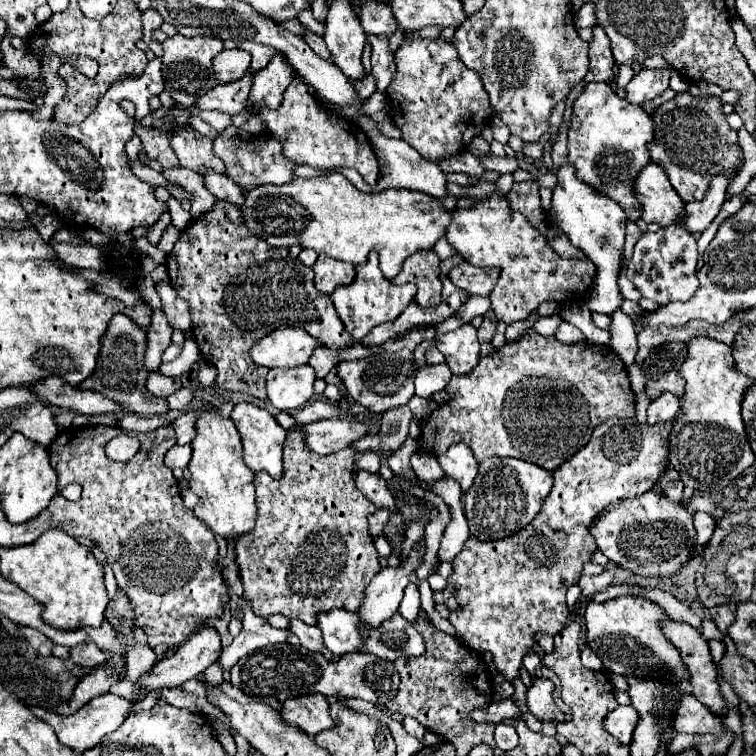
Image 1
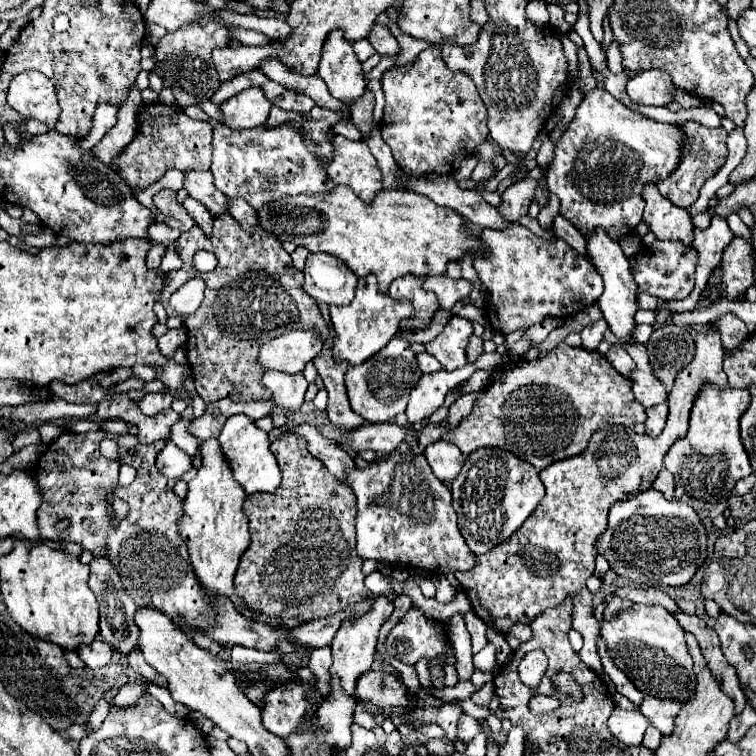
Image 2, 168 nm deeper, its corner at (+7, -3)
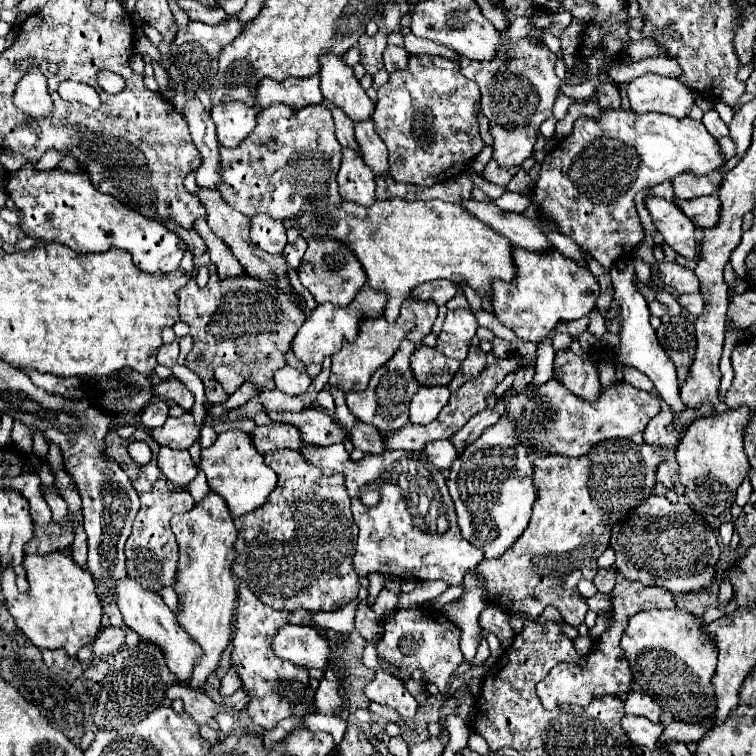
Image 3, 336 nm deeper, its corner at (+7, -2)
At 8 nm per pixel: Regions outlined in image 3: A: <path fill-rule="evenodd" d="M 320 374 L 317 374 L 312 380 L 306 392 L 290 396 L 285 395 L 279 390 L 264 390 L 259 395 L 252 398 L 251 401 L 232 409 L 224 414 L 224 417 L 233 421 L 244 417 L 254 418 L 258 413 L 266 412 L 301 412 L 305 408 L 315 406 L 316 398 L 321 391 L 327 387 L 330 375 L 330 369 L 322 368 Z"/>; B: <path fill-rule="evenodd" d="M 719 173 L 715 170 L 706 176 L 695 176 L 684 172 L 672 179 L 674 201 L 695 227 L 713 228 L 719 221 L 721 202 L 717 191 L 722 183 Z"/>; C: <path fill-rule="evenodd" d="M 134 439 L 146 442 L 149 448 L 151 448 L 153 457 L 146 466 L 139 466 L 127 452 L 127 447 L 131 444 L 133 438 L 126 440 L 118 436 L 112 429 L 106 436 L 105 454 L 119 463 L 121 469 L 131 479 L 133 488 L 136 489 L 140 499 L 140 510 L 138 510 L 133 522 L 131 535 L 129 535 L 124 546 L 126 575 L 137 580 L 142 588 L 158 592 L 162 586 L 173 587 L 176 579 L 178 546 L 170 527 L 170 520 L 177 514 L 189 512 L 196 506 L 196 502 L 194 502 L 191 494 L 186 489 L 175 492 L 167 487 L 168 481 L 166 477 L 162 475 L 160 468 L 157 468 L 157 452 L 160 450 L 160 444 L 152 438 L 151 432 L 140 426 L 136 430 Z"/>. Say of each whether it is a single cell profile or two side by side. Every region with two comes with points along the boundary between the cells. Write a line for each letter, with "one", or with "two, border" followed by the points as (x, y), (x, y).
A: one
B: two, border (716, 192), (691, 199), (675, 198)
C: one

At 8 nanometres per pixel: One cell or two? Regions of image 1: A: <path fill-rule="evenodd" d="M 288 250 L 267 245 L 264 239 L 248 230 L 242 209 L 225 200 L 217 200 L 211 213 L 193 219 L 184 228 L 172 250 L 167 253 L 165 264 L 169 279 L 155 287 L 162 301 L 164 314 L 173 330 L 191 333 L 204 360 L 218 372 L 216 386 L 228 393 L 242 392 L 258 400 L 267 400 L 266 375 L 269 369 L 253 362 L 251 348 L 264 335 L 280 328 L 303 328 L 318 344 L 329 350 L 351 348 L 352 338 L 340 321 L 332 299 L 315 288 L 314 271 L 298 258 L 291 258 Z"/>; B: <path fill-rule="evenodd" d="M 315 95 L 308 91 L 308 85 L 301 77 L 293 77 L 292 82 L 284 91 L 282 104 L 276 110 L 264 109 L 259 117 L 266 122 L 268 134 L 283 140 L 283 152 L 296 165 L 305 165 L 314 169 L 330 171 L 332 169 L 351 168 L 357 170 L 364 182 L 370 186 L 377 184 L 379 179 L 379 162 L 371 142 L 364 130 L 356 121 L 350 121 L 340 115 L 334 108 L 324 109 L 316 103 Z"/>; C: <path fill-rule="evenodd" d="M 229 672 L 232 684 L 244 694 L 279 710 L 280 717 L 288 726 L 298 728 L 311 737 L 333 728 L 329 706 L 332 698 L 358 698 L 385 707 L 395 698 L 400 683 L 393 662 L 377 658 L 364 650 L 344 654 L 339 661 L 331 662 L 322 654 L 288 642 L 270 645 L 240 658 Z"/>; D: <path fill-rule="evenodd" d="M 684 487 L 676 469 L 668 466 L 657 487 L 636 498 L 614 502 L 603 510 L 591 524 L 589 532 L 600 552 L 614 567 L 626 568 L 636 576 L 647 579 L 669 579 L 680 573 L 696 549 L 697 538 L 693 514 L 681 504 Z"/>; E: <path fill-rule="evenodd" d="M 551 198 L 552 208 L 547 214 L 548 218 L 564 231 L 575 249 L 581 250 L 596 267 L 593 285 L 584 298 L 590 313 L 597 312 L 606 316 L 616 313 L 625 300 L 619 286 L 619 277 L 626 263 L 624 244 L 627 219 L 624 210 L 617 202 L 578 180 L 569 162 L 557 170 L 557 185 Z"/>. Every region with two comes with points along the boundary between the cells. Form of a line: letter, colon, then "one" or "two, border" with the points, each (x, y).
A: two, border (169, 279), (168, 281), (174, 291), (188, 305), (188, 313), (191, 320), (190, 331)
B: one
C: two, border (329, 700), (319, 692), (290, 697), (283, 703), (279, 711)
D: two, border (658, 486), (672, 500), (680, 503)
E: one

